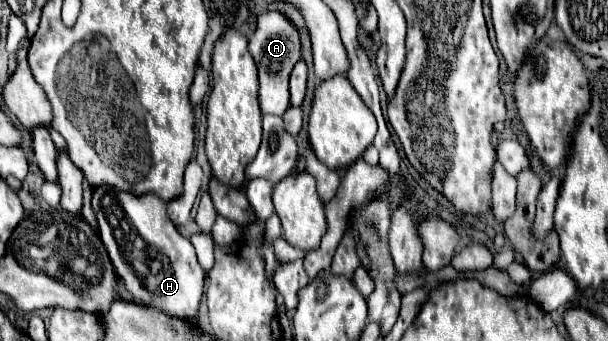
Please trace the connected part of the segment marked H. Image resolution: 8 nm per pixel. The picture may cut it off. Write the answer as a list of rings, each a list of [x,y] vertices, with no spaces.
[[[99,186],[93,190],[93,210],[117,278],[133,298],[143,302],[143,306],[163,310],[167,316],[195,324],[203,296],[205,270],[197,262],[191,242],[183,238],[169,220],[165,202],[155,194],[135,196],[111,186]]]

